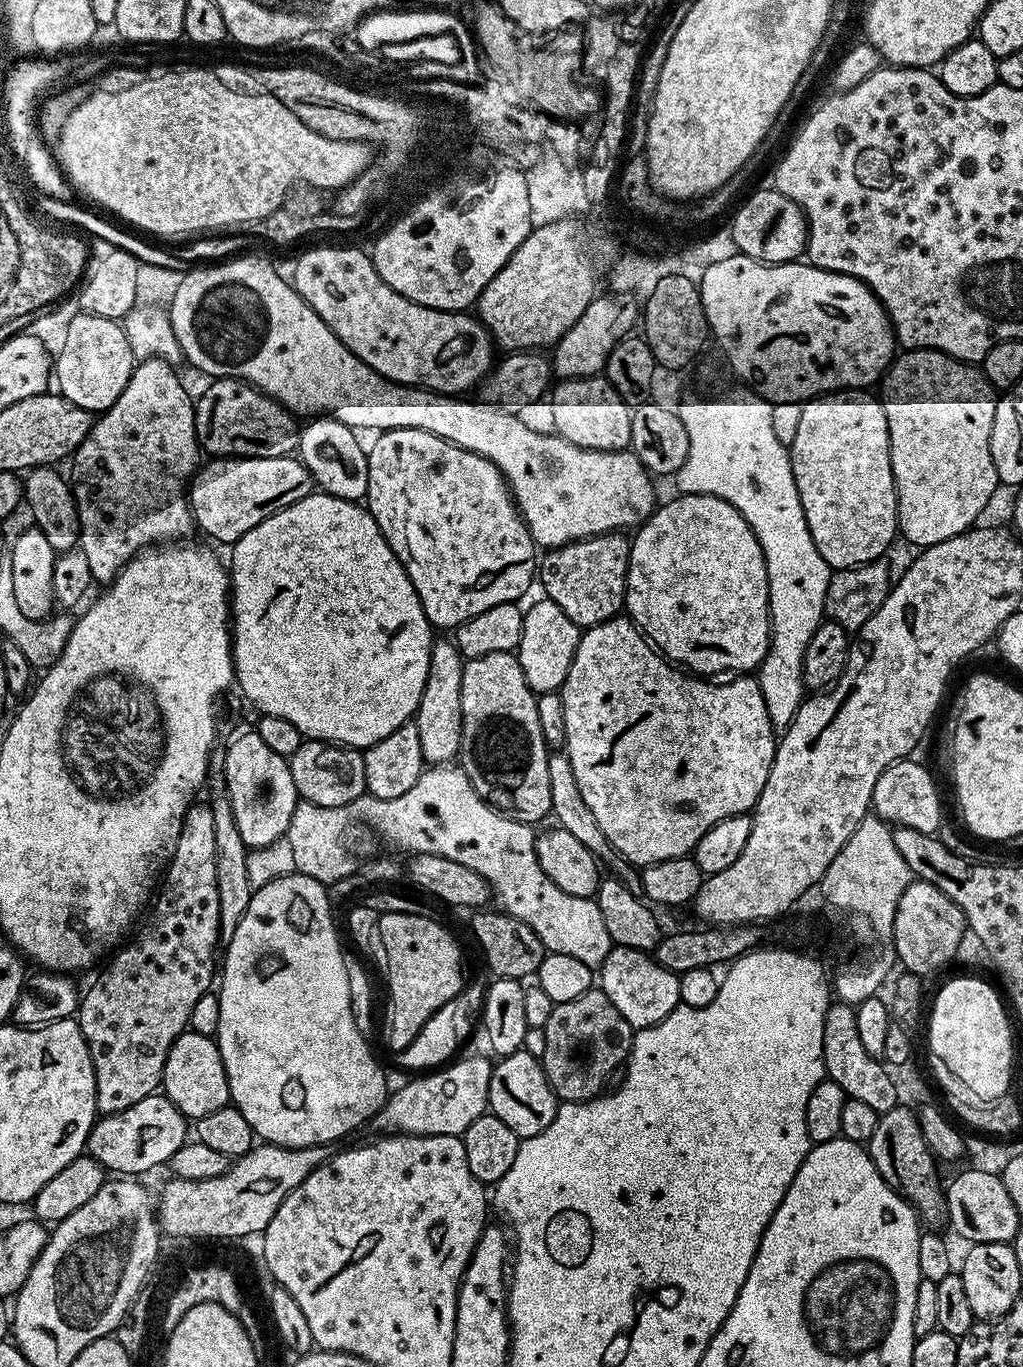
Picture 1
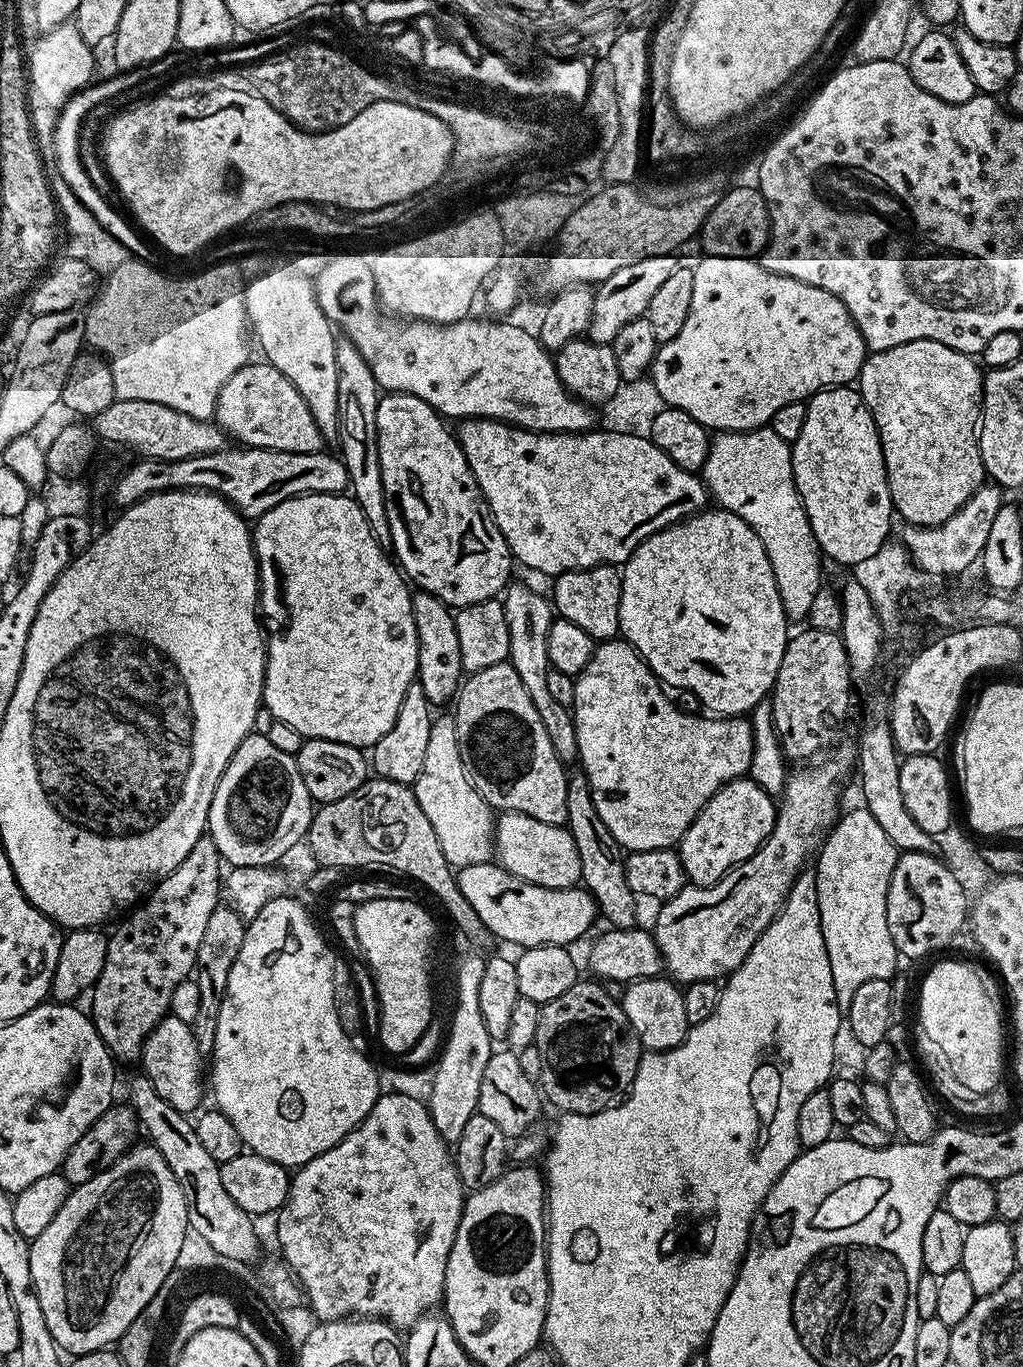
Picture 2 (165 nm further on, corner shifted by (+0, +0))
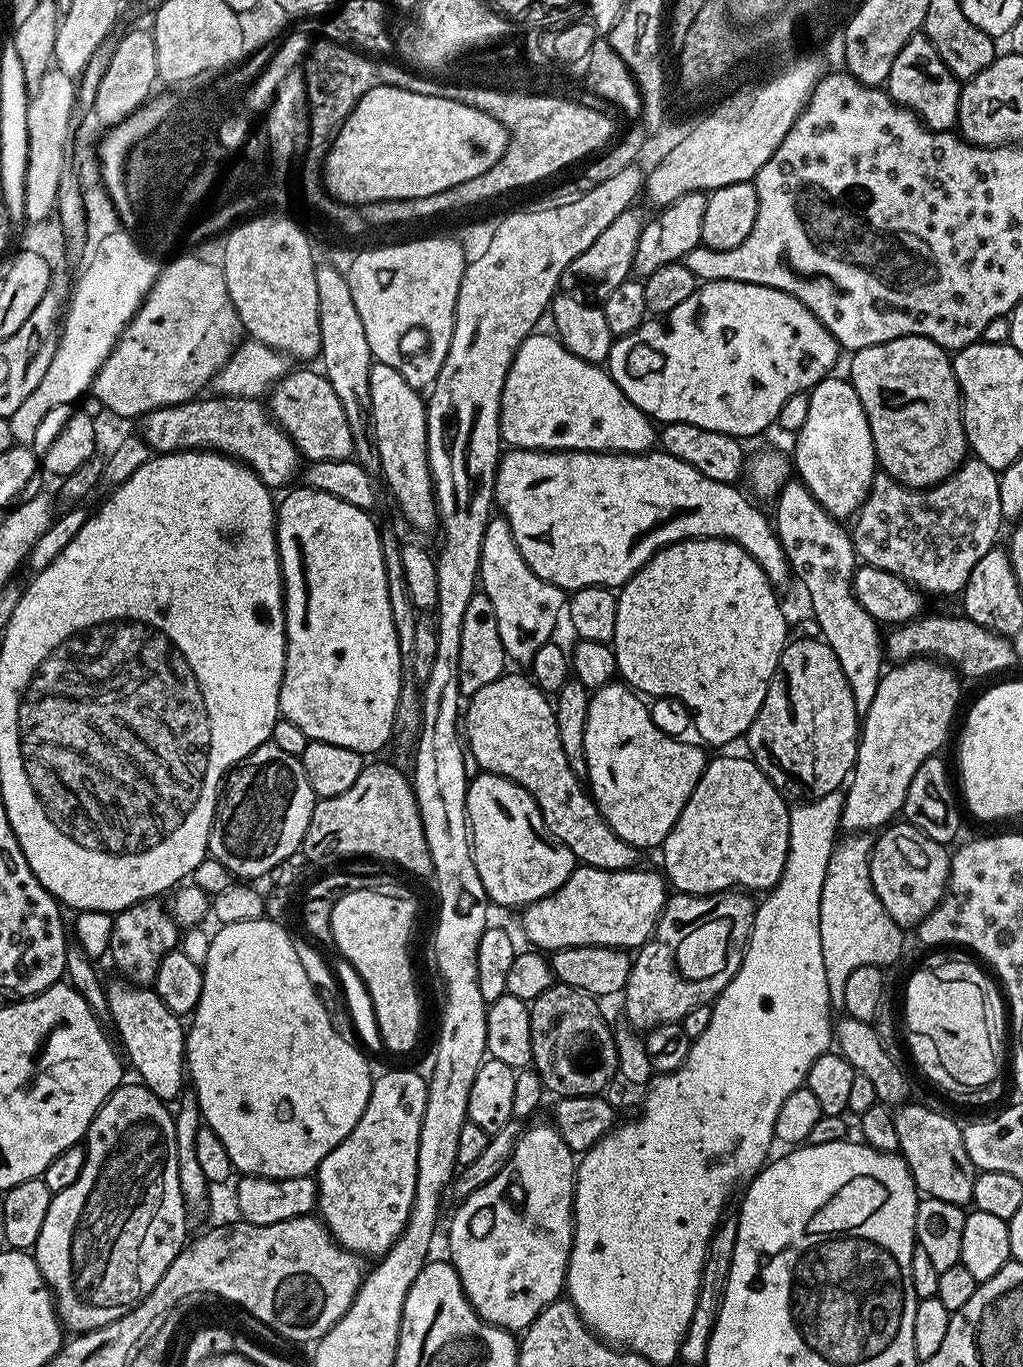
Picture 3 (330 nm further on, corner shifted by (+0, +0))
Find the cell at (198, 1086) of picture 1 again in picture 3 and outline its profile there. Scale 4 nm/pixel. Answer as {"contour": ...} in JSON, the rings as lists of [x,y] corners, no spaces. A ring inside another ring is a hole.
{"contour":[[[116,978],[113,984],[107,985],[110,1014],[112,1015],[112,1028],[120,1035],[119,1047],[124,1047],[123,1055],[128,1055],[127,1063],[137,1072],[139,1083],[148,1088],[160,1100],[172,1102],[179,1097],[186,1087],[186,1028],[181,1017],[175,1016],[158,998],[158,994],[151,987],[129,984],[123,978]]]}

